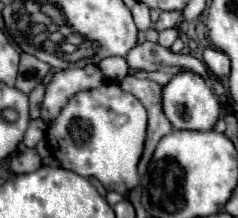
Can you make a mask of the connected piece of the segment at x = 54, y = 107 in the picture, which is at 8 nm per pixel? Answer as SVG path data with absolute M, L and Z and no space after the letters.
M96 64L56 72L46 88L46 96L42 102L42 120L46 124L52 124L74 94L84 90L94 90L102 84L104 84L104 74Z

